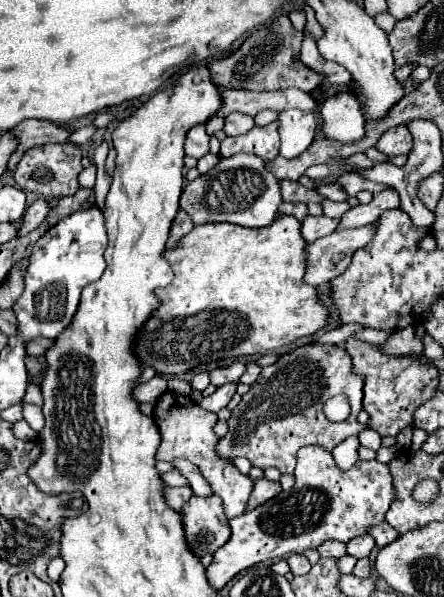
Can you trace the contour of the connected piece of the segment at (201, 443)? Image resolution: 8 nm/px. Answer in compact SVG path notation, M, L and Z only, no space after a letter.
M164 392L158 398L158 404L154 408L154 422L162 434L162 444L156 452L156 460L172 462L176 458L186 458L192 464L196 464L198 470L202 472L202 476L210 482L212 492L222 498L226 516L236 518L236 516L242 516L246 512L246 502L248 502L248 496L252 492L254 482L248 476L244 476L242 472L238 472L238 468L232 462L220 460L216 456L216 444L220 440L212 430L216 420L218 420L216 414L200 408L190 398L174 394L174 392Z

